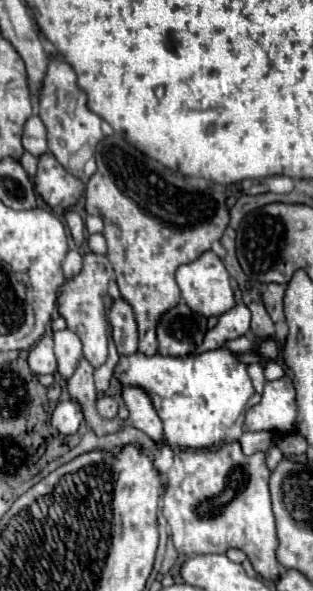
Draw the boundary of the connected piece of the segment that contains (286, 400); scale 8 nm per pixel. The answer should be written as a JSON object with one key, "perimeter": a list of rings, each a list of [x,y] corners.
{"perimeter":[[[288,376],[266,382],[262,400],[252,406],[244,420],[244,430],[268,430],[274,434],[294,432],[296,424],[296,392]]]}

